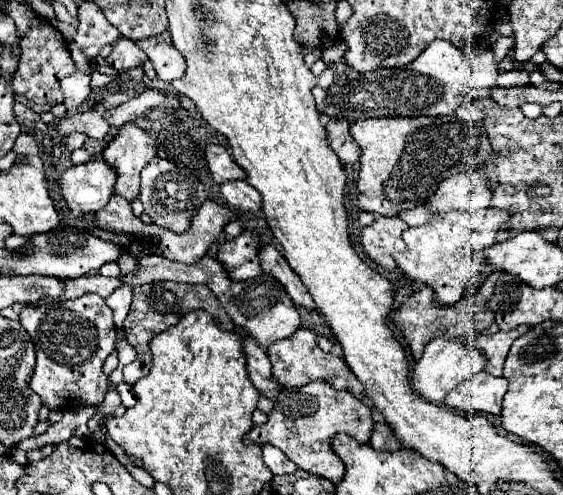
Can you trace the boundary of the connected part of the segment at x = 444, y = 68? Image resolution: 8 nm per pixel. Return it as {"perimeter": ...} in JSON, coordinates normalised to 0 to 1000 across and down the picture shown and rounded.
{"perimeter":[[[769,83],[734,127],[705,135],[705,139],[670,139],[663,147],[616,147],[613,123],[599,131],[602,156],[591,176],[584,176],[584,216],[577,232],[584,236],[613,236],[620,244],[638,244],[652,236],[741,236],[741,232],[808,232],[812,216],[833,200],[869,196],[876,180],[883,180],[886,127],[876,119],[876,99],[851,103],[844,115],[833,103],[812,99],[798,83]]]}

